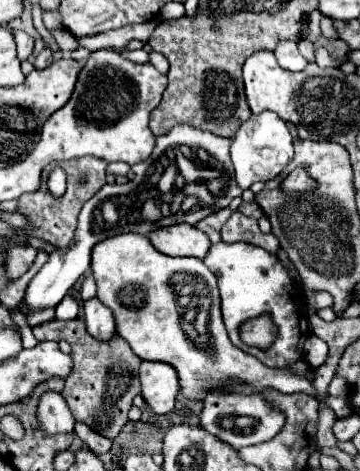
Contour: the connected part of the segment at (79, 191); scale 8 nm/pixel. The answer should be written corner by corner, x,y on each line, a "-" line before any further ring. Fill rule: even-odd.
83,157
83,159
73,159
73,161
55,161
55,163
49,163
45,173
43,173
43,183
41,183
39,191
31,193
31,195
19,197
17,211
27,215
33,221
33,225
35,225
35,231
27,231
27,235
29,237
45,239
45,241
53,243
59,249
69,245
71,239
73,239
73,233
75,233
77,215
79,215
83,203
89,201
105,185
105,167
107,167
107,163
101,161
101,159
95,159
95,157
-
55,167
61,167
67,173
67,191
61,197
53,197
49,187
47,187
47,177
49,177
49,173

